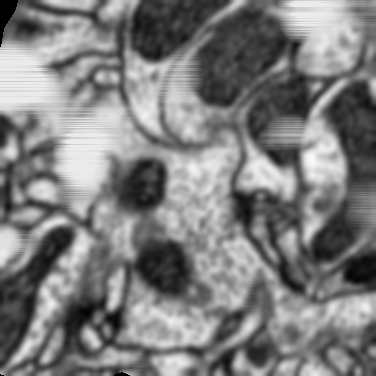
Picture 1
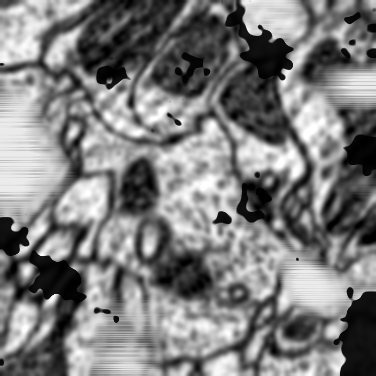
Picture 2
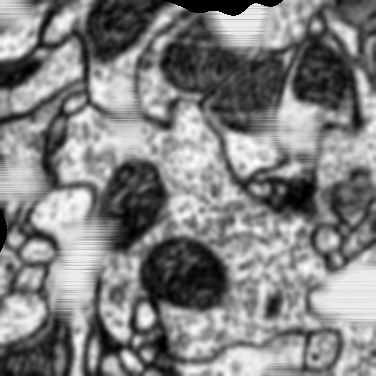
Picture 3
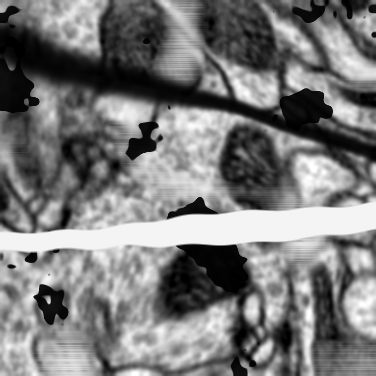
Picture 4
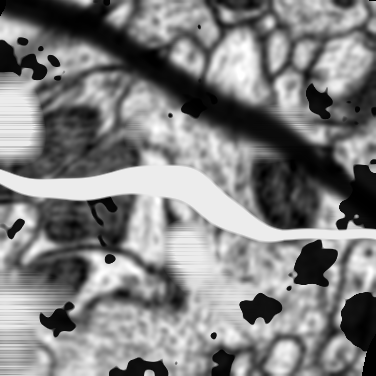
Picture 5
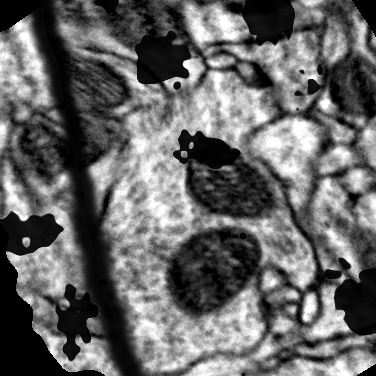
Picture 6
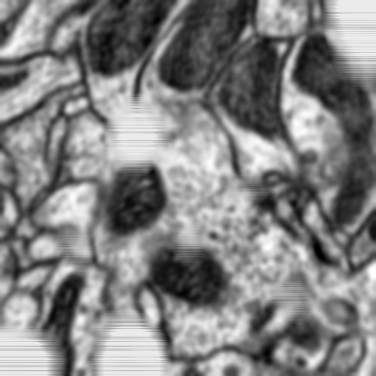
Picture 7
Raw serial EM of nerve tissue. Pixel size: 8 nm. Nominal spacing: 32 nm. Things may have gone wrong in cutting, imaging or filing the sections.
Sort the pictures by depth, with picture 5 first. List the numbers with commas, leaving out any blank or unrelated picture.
5, 6, 3, 4, 7, 1, 2

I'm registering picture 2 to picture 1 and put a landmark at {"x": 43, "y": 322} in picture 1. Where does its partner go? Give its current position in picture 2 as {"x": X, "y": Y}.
{"x": 80, "y": 370}

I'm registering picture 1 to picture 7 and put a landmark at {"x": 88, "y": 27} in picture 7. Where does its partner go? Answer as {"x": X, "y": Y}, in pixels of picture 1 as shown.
{"x": 139, "y": 3}

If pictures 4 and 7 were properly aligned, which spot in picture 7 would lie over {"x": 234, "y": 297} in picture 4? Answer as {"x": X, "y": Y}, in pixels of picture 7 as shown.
{"x": 167, "y": 295}

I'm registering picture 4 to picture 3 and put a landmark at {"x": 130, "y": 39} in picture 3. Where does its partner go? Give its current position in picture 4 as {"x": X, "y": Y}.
{"x": 222, "y": 45}

